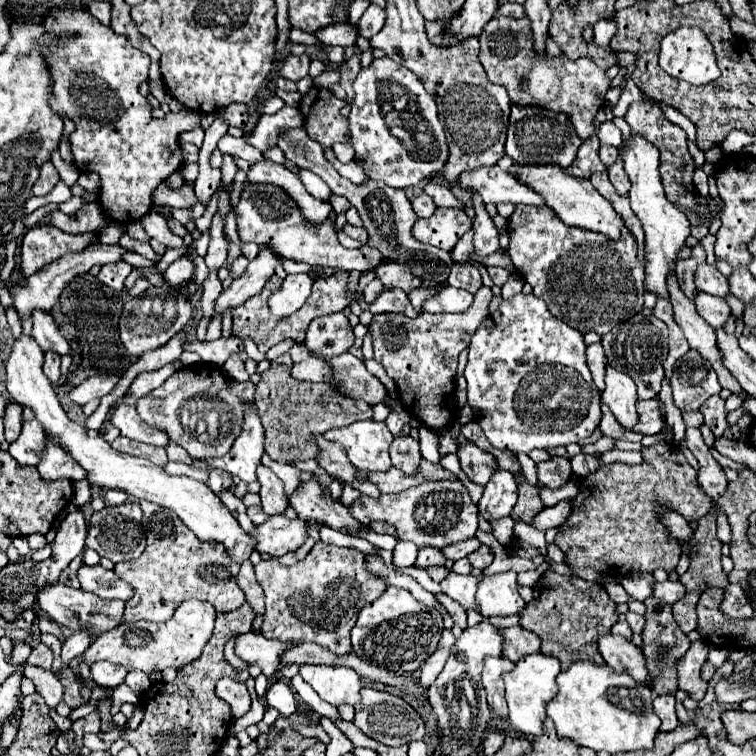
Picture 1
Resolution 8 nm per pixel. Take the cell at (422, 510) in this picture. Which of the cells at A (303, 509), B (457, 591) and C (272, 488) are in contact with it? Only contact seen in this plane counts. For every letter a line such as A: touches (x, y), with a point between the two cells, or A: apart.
A: touches (355, 520)
B: apart
C: apart

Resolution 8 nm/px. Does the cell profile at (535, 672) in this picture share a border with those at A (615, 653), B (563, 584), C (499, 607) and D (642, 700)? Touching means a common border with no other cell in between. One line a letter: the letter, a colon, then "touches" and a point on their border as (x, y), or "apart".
A: apart
B: touches (554, 657)
C: apart
D: touches (554, 696)

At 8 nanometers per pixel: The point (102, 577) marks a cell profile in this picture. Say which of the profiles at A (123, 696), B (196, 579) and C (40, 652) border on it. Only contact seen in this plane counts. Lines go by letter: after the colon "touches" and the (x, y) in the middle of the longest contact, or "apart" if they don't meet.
A: apart
B: touches (127, 582)
C: apart

